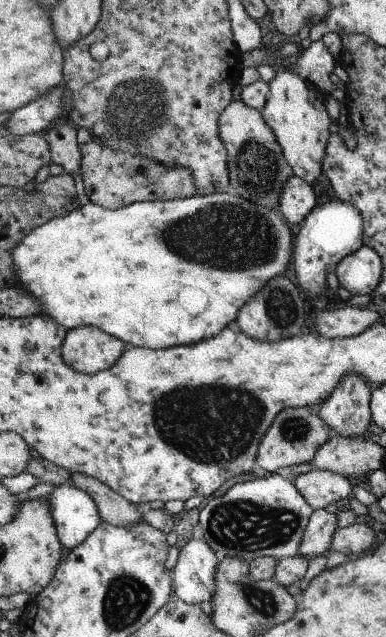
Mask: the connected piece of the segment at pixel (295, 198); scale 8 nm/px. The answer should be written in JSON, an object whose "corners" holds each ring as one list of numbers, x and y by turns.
{"corners":[[294,175,286,184,279,209,289,223,297,226,317,205,314,188]]}

